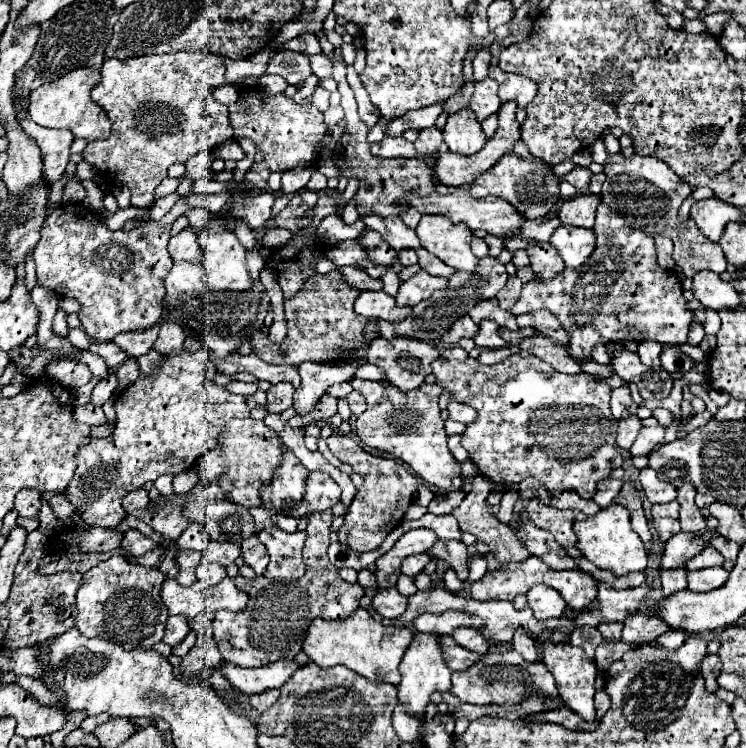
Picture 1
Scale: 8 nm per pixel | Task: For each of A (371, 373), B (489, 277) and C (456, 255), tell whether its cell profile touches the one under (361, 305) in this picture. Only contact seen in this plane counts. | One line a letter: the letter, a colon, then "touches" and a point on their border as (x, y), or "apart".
A: apart
B: touches (406, 317)
C: apart

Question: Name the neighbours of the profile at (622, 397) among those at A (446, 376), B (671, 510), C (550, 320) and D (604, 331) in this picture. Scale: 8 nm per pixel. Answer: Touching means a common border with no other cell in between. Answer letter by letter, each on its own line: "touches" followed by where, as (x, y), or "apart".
A: touches (610, 407)
B: apart
C: apart
D: apart

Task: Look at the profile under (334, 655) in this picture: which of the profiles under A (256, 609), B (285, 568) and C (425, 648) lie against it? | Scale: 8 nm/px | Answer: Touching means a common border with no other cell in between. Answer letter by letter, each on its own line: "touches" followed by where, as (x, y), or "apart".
A: touches (324, 619)
B: apart
C: touches (402, 657)

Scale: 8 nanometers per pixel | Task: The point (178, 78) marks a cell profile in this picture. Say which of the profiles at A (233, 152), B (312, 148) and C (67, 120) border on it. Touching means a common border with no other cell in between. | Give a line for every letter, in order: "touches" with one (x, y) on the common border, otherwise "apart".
A: touches (221, 143)
B: touches (229, 121)
C: touches (102, 108)

